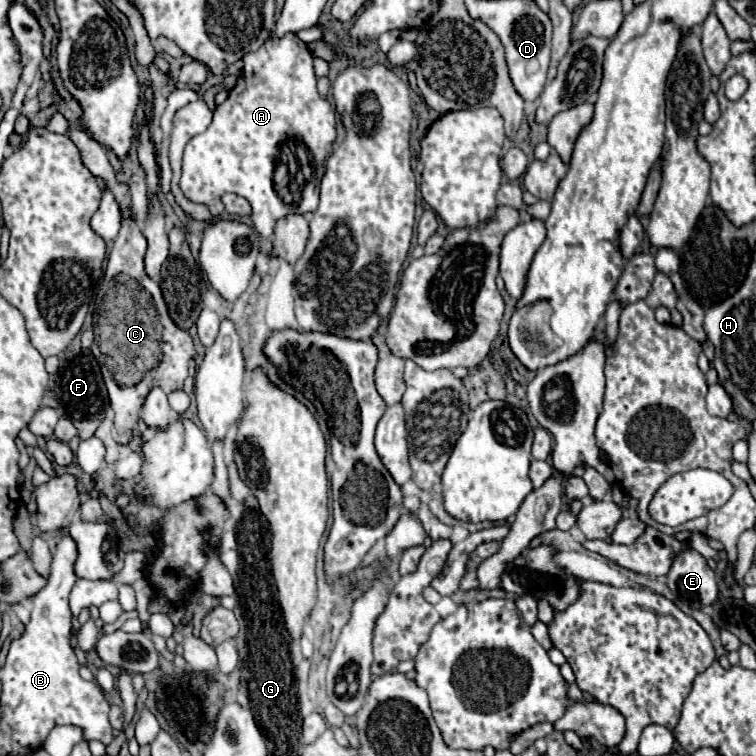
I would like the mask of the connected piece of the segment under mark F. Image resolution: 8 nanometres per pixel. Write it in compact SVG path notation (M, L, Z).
M69 348L67 352L63 352L59 356L61 360L61 366L59 366L59 372L55 376L55 396L57 396L57 402L63 412L65 418L69 418L75 428L79 430L79 436L81 440L87 440L95 434L97 426L101 424L101 420L105 418L105 404L107 404L107 388L103 384L103 376L101 376L101 370L99 370L99 364L97 360L93 358L91 350L73 350Z

